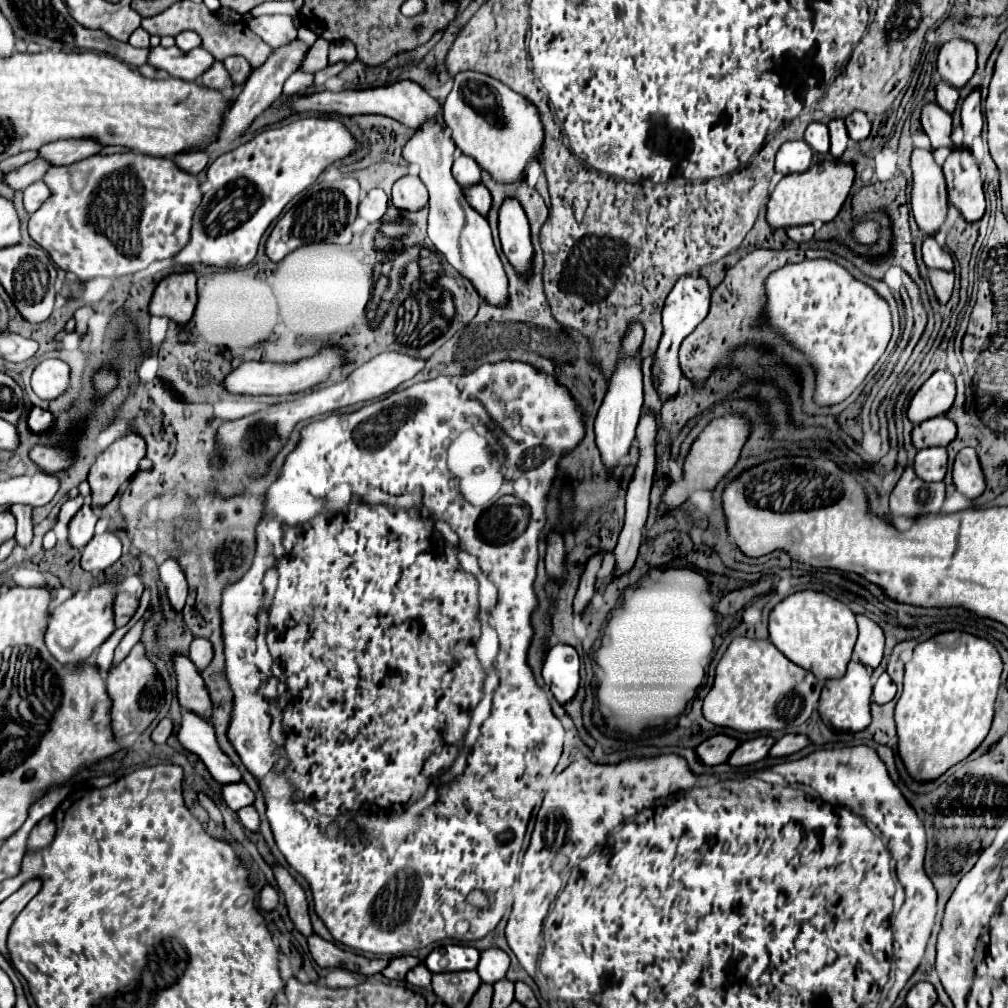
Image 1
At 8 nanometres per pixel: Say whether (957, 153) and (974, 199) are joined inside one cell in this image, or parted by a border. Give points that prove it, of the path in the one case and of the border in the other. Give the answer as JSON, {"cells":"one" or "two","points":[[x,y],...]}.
{"cells":"one","points":[[957,176]]}

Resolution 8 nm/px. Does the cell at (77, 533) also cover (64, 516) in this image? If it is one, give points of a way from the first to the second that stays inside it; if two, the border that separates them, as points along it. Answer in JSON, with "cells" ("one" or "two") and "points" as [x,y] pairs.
{"cells":"two","points":[[68,524],[70,523],[70,520],[76,515],[76,512],[78,512],[78,510],[85,504],[86,500]]}

